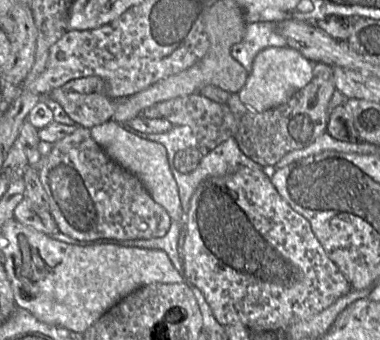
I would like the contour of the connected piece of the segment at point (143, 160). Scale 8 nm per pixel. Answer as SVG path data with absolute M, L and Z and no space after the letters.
M113 119L91 128L91 137L110 159L142 182L154 201L168 212L171 224L173 221L178 221L183 226L184 211L179 197L178 185L169 165L167 150L162 144L143 139L129 132L124 124Z

